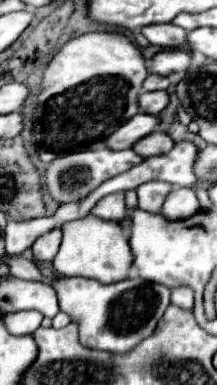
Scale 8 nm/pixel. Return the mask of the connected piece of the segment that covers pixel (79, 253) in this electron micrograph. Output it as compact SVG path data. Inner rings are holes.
M86 215L78 221L64 223L60 251L56 253L52 267L62 277L80 275L80 277L90 277L104 285L110 285L110 283L118 283L130 277L132 261L134 261L132 251L130 251L128 239L124 237L120 223Z

